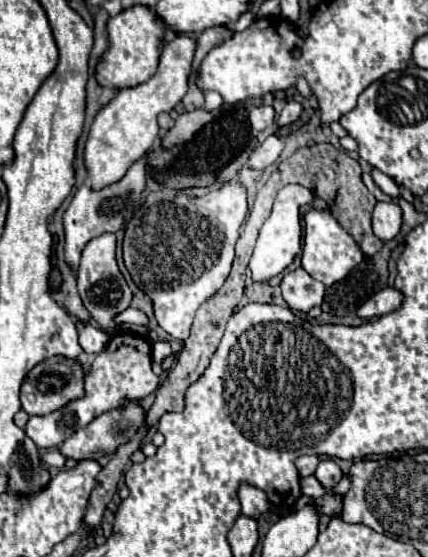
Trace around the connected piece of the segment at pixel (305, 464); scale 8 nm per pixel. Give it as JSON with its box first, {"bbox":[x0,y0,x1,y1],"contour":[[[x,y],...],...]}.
{"bbox":[295,455,319,477],"contour":[[[301,455],[301,457],[295,461],[295,465],[297,465],[301,477],[309,477],[309,475],[315,473],[315,469],[317,469],[317,465],[319,465],[319,457],[315,457],[315,455]]]}

